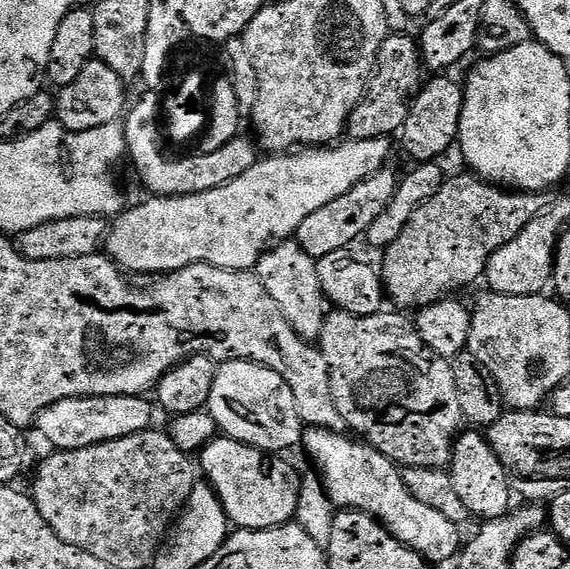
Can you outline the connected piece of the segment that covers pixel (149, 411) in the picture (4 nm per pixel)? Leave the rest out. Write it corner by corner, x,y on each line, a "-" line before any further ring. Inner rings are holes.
142,395
68,397
41,411
36,420
36,428
51,443
51,448
59,451
82,449
88,445
147,430
153,424
150,422
154,419
154,411
156,412
155,404
151,400
150,403

